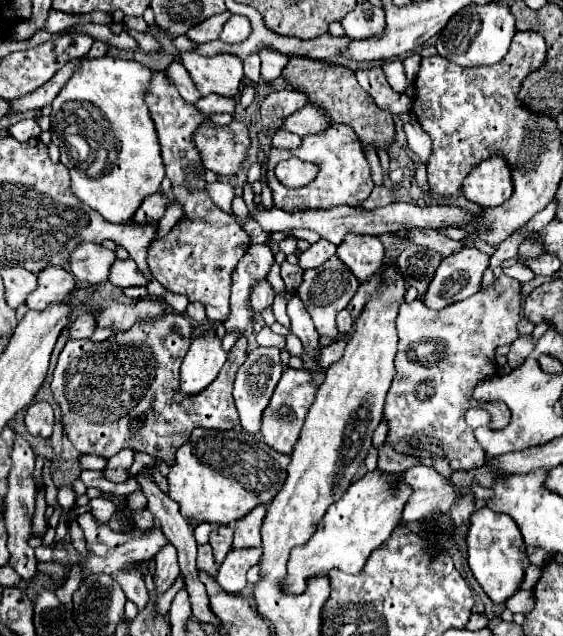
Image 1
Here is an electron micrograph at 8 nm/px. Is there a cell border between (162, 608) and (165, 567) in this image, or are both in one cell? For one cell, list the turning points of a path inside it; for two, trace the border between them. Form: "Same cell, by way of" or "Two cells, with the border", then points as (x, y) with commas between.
Two cells, with the border (158, 597), (165, 593), (174, 584), (178, 576), (181, 574)

